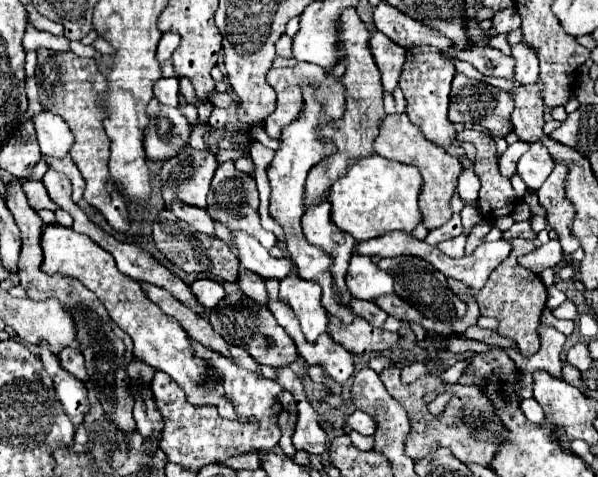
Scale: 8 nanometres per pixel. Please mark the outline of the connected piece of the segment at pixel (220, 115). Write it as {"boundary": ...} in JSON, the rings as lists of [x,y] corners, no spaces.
{"boundary":[[[214,107],[210,118],[208,119],[208,123],[214,128],[224,127],[228,120],[228,114],[224,109]]]}

